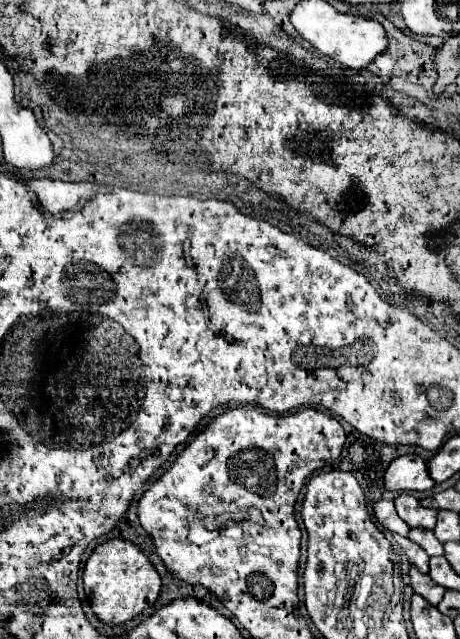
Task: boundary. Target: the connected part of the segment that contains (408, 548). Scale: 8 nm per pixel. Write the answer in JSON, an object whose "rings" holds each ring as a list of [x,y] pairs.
{"rings":[[[394,534],[394,538],[396,538],[396,542],[400,544],[400,548],[406,552],[406,556],[408,556],[408,560],[420,570],[420,572],[428,572],[428,554],[424,554],[424,550],[420,550],[420,546],[416,546],[416,544],[412,544],[408,538],[402,538],[402,536],[398,536],[398,534]]]}

